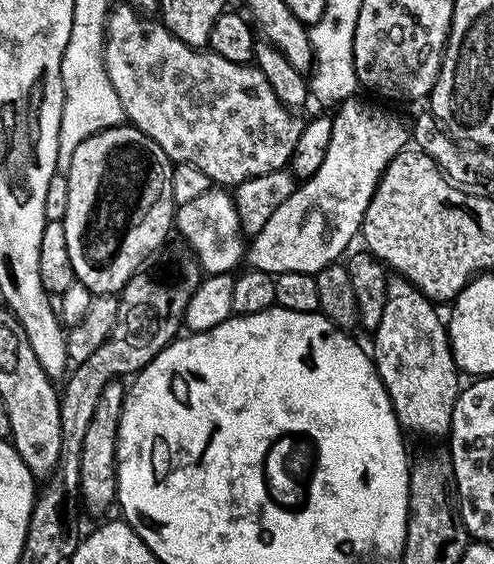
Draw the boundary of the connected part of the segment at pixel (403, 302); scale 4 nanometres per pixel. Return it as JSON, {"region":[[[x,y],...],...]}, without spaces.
{"region":[[[391,276],[387,283],[387,302],[378,329],[372,333],[374,349],[372,356],[380,379],[390,396],[398,424],[407,434],[419,433],[422,437],[445,438],[450,431],[452,411],[460,392],[458,377],[460,370],[450,350],[450,335],[444,324],[444,317],[437,313],[435,302],[424,296],[405,277]]]}

